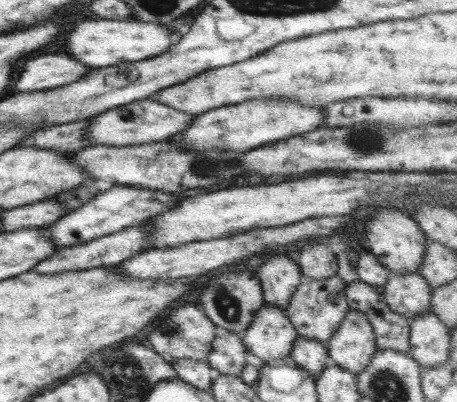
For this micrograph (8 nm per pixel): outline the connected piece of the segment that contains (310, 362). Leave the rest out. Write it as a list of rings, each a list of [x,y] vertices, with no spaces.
[[[297,337],[289,353],[298,367],[306,370],[312,377],[318,378],[330,362],[326,343]]]

